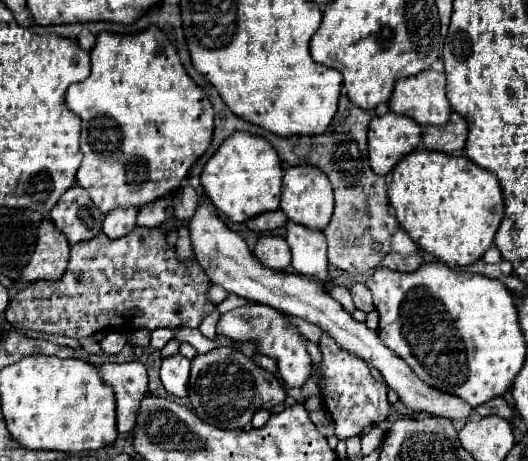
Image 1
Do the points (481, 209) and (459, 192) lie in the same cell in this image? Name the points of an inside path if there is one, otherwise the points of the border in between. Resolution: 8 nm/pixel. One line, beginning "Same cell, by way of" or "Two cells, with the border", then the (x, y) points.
Same cell, by way of (477, 206)

